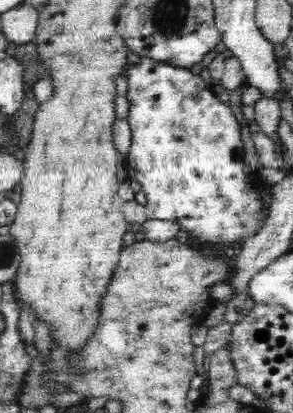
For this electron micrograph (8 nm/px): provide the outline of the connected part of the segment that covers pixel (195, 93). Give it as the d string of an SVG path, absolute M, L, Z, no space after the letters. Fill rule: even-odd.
M141 58L140 63L130 66L126 70L128 76L128 93L127 100L130 104L130 111L127 115L128 123L132 130L131 146L126 159L126 169L129 180L138 182L142 186L142 191L146 196L145 213L147 219L159 219L162 221L170 221L178 223L180 230L186 231L188 239L198 241L198 244L206 245L206 249L210 246L218 245L220 242L226 242L226 248L238 244L242 247L243 243L256 235L262 229L263 223L269 214L269 205L263 201L261 191L266 189L266 183L263 182L260 174L244 162L244 143L240 140L240 125L232 112L230 106L220 102L211 87L200 79L200 75L196 75L189 68L179 68L176 65L170 65L162 62L150 60L150 58Z

